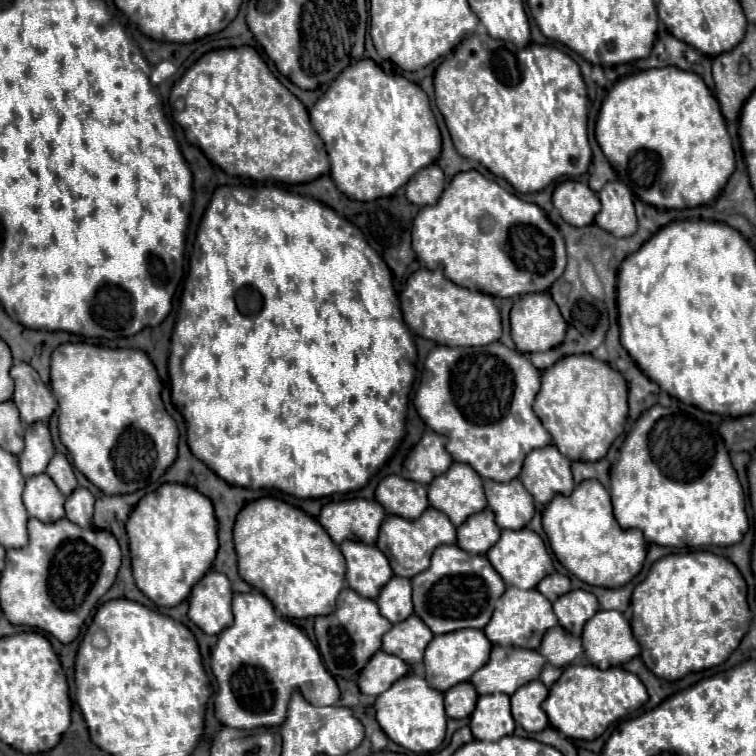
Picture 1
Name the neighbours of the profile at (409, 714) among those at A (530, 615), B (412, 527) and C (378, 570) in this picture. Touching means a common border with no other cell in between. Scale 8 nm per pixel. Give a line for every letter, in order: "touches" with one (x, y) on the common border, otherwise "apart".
A: apart
B: apart
C: apart

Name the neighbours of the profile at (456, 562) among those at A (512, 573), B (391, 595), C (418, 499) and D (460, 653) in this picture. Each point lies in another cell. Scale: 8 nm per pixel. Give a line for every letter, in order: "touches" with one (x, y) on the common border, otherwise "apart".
A: touches (496, 570)
B: touches (411, 595)
C: apart
D: touches (458, 629)

